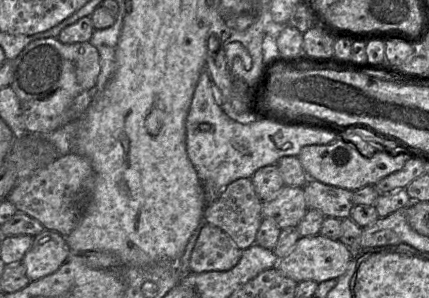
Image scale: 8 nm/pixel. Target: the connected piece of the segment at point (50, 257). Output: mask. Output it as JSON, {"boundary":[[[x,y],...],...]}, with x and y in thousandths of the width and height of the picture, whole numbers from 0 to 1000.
{"boundary":[[[100,768],[77,795],[77,815],[51,883],[70,946],[131,913],[166,859],[152,799],[138,782]]]}

